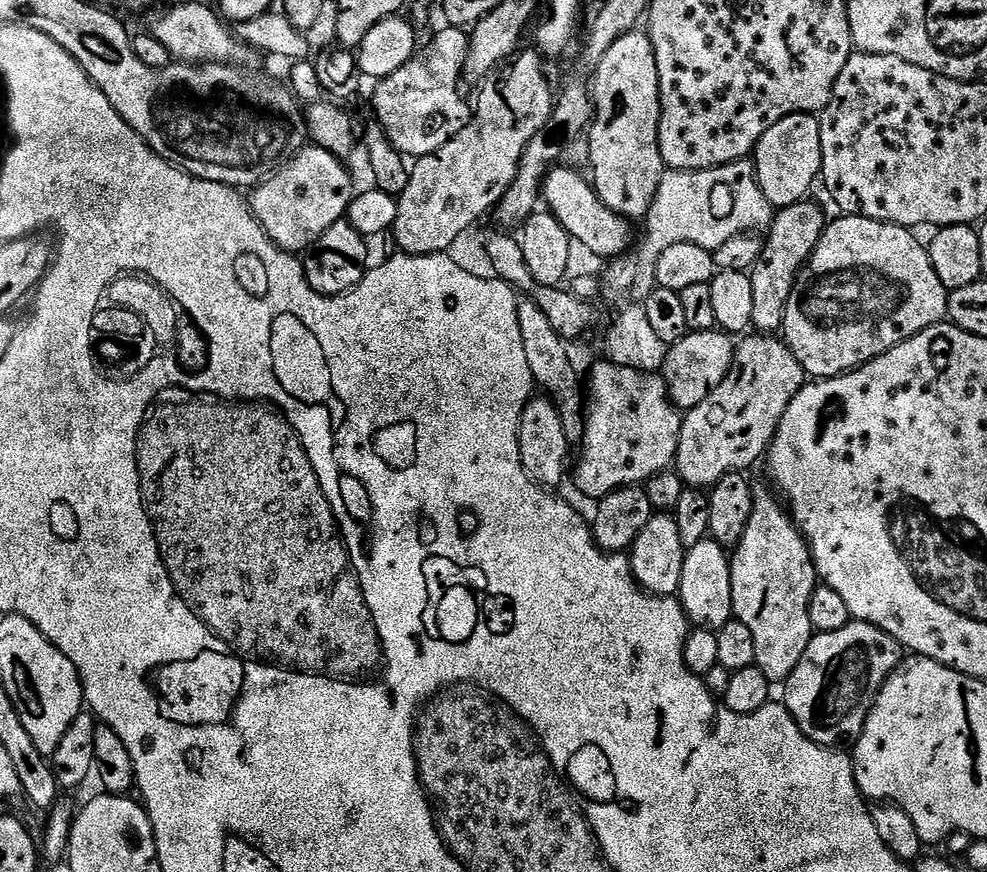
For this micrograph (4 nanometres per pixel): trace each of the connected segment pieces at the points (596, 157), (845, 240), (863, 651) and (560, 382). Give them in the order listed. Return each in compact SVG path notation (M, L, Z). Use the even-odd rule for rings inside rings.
M644 30L628 32L610 50L602 62L598 62L596 75L591 77L592 85L592 122L587 133L588 160L592 163L591 179L597 196L619 216L626 216L636 222L638 218L647 217L650 206L658 194L666 165L660 153L658 134L660 133L660 87L658 86L658 62L654 54L652 37Z
M840 214L837 217L833 224L831 221L825 227L818 246L813 250L812 256L808 259L804 269L800 271L800 275L796 277L794 290L790 294L790 302L786 302L782 339L790 351L796 355L798 362L804 367L805 373L812 378L843 376L845 372L853 372L856 368L861 368L863 364L868 364L874 358L886 354L894 346L898 346L904 340L910 339L914 334L941 323L948 315L949 289L944 288L938 278L938 274L934 274L934 266L928 257L927 247L923 243L920 245L920 240L916 237L919 235L915 231L903 228L897 224L871 220L865 216L845 216Z
M852 620L842 630L816 632L802 662L794 666L794 674L783 685L782 703L802 734L814 743L836 746L839 740L855 742L866 726L872 703L901 659L902 649L893 636L861 620Z
M531 298L520 300L518 326L522 329L522 350L526 350L526 363L530 365L533 381L541 393L556 403L558 414L562 414L562 430L566 430L566 438L570 442L579 441L584 435L586 388L582 383L582 376L580 380L571 358L568 357L569 345L558 334L558 330L550 326L550 318L546 318L546 314L542 312L542 306L535 304Z

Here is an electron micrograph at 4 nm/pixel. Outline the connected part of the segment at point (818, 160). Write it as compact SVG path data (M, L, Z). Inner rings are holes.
M795 112L784 116L777 124L770 126L756 143L754 153L756 181L762 186L762 194L779 210L794 206L809 195L812 183L821 179L822 173L822 130L820 116L811 112Z

